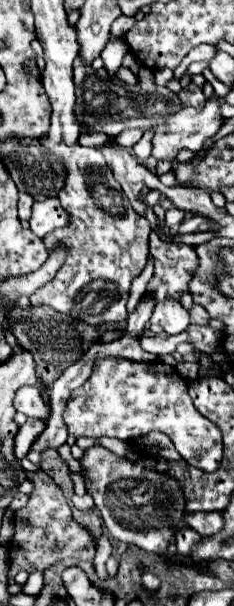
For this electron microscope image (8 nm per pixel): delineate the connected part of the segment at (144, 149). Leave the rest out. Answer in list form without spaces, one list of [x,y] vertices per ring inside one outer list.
[[[147,130],[143,138],[133,146],[133,152],[141,162],[145,162],[151,156],[151,138],[153,138],[153,130]]]

